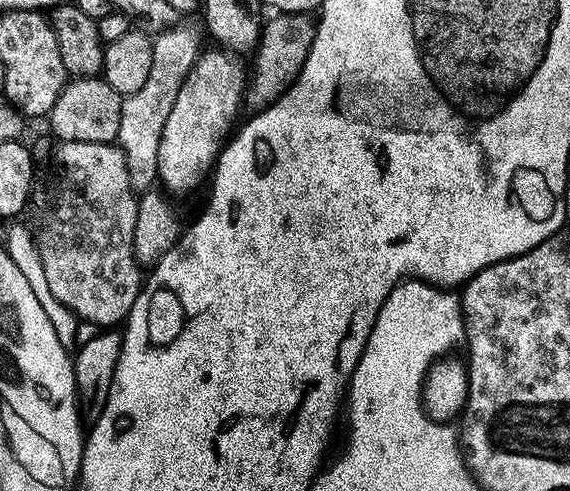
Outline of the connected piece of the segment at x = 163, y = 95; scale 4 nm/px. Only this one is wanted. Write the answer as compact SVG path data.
M175 26L166 29L165 32L157 33L152 40L152 66L148 70L148 79L136 94L125 97L120 110L120 130L116 141L121 148L124 158L128 162L128 174L134 187L135 193L141 194L147 188L155 187L158 180L160 158L160 138L164 134L164 122L168 122L168 113L176 102L176 94L180 94L180 86L184 86L184 78L192 70L192 66L198 61L200 47L198 48L198 32L194 28L182 28Z

